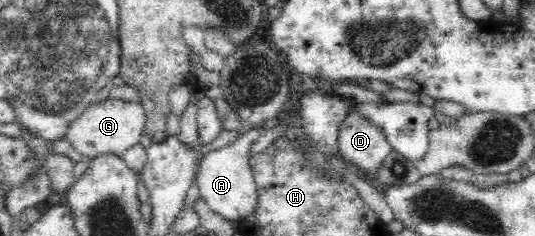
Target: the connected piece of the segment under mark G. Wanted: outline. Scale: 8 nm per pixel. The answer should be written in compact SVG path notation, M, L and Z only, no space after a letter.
M117 98L95 100L73 122L69 123L63 138L72 144L72 147L89 160L104 154L121 155L139 143L144 132L145 111L142 103L125 102Z

